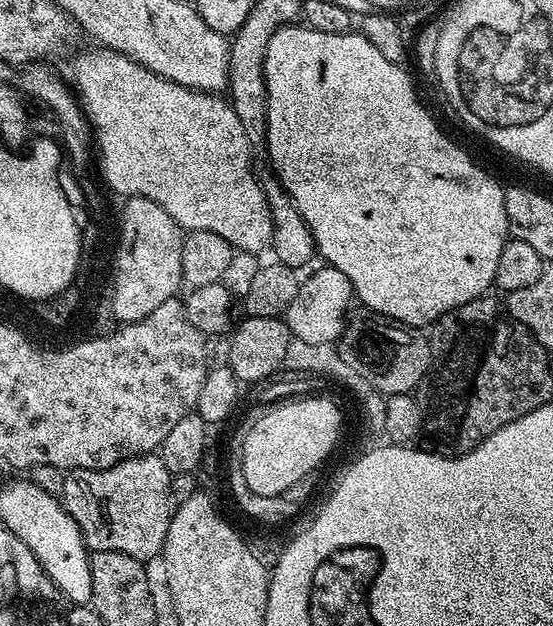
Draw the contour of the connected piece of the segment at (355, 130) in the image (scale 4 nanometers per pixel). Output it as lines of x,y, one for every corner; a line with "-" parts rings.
285,26
278,29
270,38
264,55
264,81
268,95
266,153
272,159
271,171
288,197
296,203
296,209
303,214
306,226
310,226
319,255
324,255
331,267
342,270
342,274
350,278
357,301
360,299
381,317
396,319
401,324
431,326
441,316
466,302
477,300
495,285
498,257
502,255
502,246
510,239
504,201
505,185
499,184
486,169
479,168
450,137
444,136
435,118
424,109
411,78
403,72
405,69
382,58
380,51
370,46
363,34
356,30
319,32
316,28
300,27

